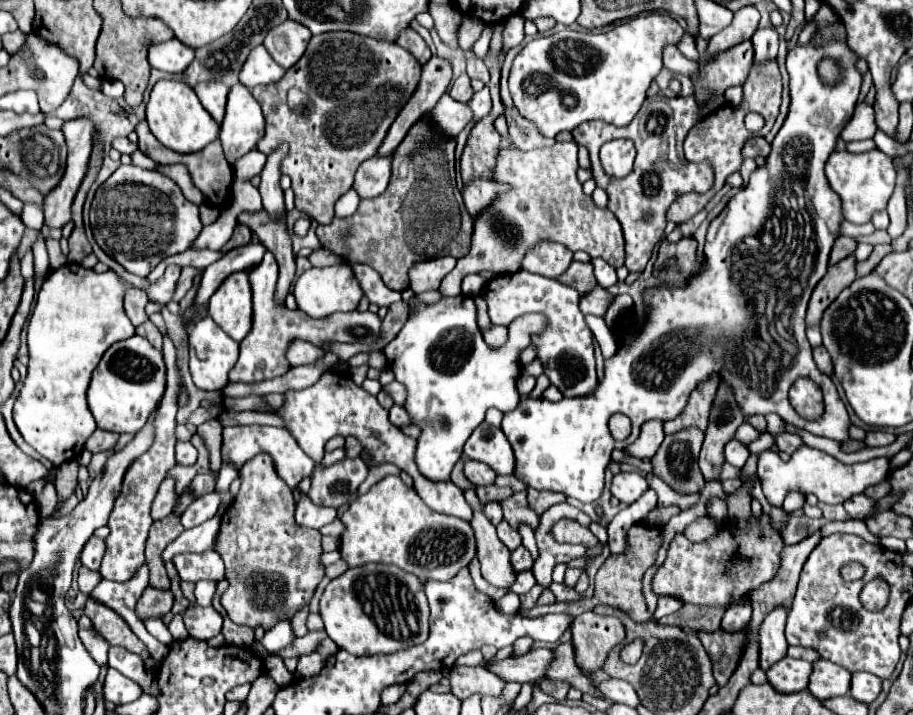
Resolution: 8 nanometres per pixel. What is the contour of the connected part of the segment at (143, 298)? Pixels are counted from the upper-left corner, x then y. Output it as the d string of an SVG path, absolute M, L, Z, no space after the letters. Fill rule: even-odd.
M123 281L127 287L127 293L125 293L125 311L127 311L127 317L131 319L133 325L141 325L143 321L147 321L147 315L145 315L145 305L149 301L147 293L127 281Z

